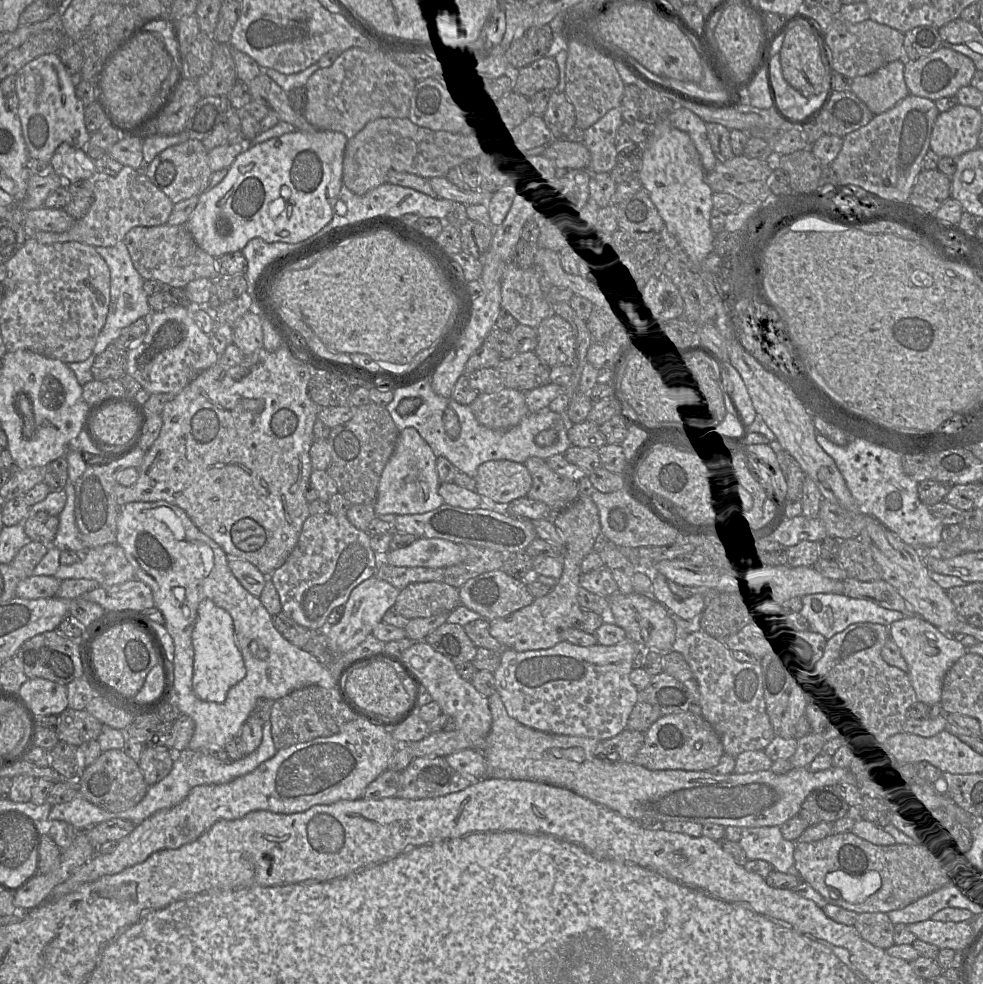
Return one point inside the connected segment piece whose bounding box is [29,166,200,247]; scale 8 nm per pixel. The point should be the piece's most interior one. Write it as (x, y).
(129, 199)

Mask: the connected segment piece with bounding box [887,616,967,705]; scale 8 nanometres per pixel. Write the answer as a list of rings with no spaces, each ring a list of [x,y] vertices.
[[[905,616],[887,628],[888,638],[899,647],[907,662],[908,676],[917,700],[927,705],[940,703],[944,677],[954,663],[967,653],[967,649],[951,635],[943,634],[919,616]]]

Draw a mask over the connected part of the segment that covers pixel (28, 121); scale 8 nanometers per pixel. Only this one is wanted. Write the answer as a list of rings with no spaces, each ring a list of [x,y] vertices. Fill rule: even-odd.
[[[58,53],[36,57],[24,65],[16,76],[17,114],[30,158],[50,163],[56,149],[64,142],[85,150],[91,136],[85,125],[86,106],[77,97],[76,87]]]

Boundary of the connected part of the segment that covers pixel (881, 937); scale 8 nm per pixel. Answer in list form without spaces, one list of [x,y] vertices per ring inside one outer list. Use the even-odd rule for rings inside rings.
[[[862,913],[854,926],[863,939],[876,947],[886,950],[895,944],[895,925],[887,913]]]

